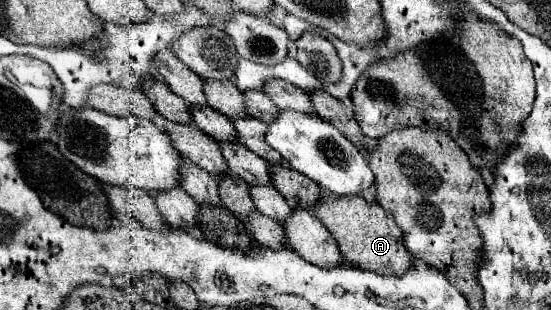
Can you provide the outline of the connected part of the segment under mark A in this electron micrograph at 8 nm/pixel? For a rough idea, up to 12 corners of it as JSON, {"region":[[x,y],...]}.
{"region":[[325,196],[313,212],[349,264],[401,276],[413,256],[379,204]]}

